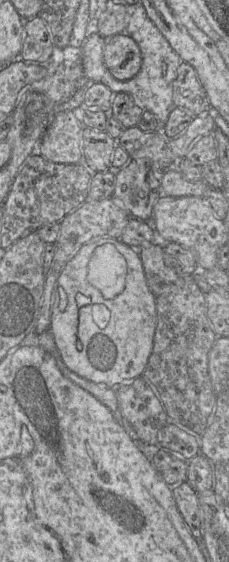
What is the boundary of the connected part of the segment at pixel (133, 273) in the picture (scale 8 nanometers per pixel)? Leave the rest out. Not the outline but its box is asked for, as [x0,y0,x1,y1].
[50,238,156,387]

